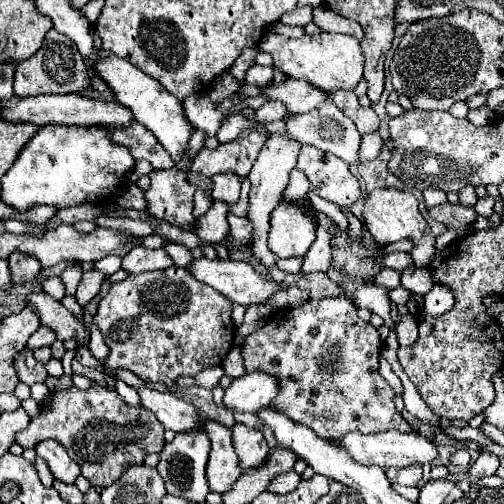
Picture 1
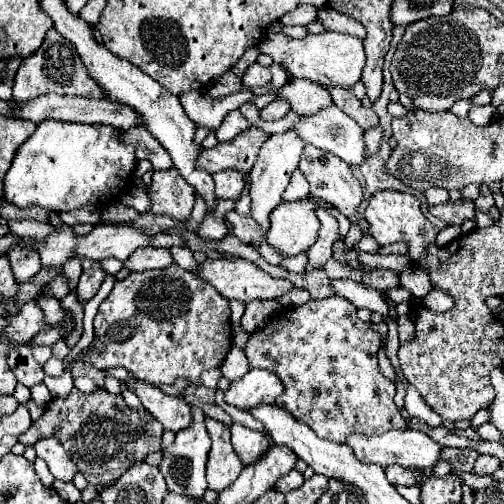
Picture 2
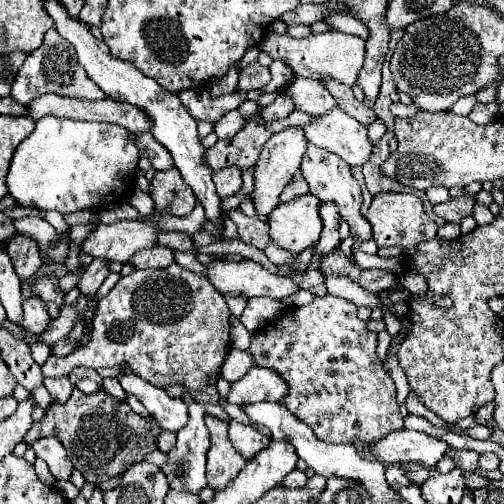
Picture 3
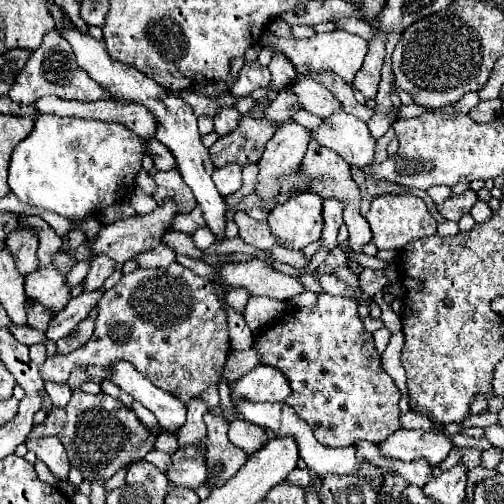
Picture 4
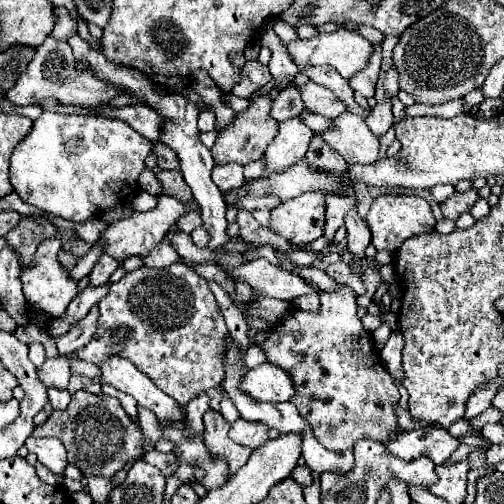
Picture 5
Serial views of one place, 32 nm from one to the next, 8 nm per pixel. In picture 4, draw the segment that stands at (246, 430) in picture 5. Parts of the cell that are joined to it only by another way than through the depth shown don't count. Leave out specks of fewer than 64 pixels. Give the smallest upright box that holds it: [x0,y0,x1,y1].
[228,420,268,452]

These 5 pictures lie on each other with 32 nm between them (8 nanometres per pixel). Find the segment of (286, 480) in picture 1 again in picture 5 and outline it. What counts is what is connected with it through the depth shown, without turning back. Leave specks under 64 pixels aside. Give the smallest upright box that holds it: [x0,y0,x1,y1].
[292,464,314,486]

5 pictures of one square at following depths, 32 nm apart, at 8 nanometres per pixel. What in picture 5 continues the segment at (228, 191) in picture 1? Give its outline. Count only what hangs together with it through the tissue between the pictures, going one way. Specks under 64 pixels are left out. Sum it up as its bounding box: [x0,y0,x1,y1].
[212,162,244,194]

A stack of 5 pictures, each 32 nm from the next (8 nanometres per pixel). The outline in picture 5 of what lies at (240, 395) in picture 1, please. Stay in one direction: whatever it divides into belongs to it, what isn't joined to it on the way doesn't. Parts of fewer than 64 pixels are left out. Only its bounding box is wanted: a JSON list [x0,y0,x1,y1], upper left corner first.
[240,362,296,402]

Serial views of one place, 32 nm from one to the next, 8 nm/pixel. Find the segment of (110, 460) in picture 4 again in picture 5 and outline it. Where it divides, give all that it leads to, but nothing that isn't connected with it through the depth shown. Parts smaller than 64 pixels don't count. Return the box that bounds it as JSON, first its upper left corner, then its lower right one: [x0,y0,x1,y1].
[32,390,142,476]

